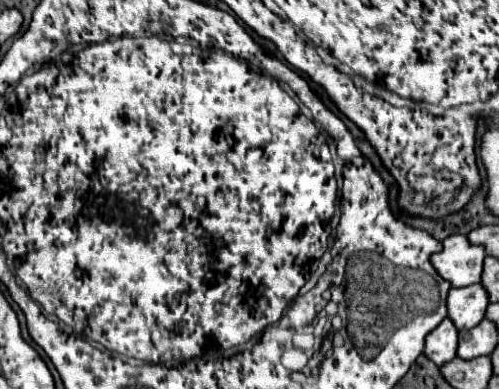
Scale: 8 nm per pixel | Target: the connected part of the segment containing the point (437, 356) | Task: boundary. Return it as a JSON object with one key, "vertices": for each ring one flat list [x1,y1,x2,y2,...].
{"vertices":[[445,318,437,330,433,330,425,338,425,354,429,360,433,360,437,366,443,366,445,362,451,362,457,356,457,338,459,330]]}

